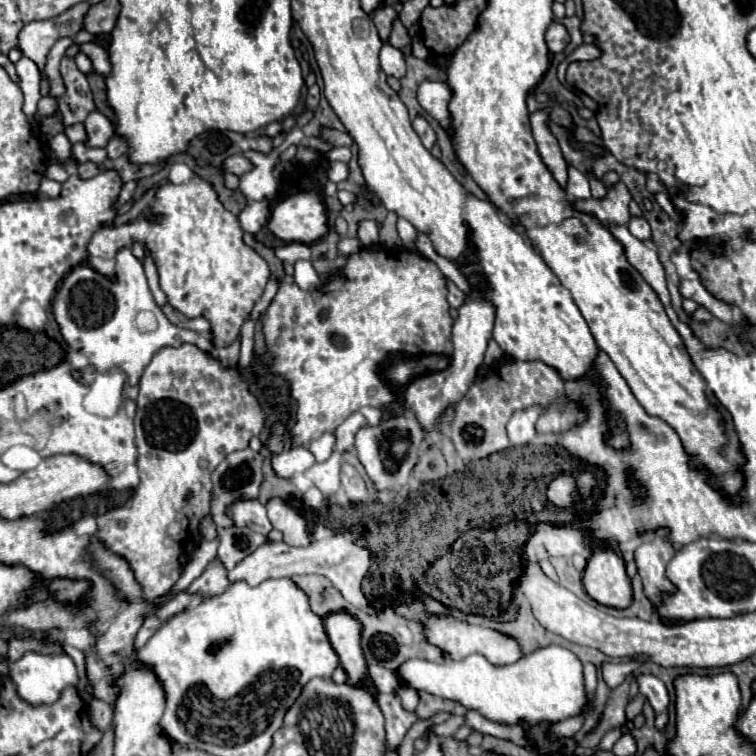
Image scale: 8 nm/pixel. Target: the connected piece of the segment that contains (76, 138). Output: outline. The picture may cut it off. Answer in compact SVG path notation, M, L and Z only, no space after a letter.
M73 125L73 127L67 127L65 134L72 144L79 143L79 141L83 143L83 141L87 139L87 135L85 135L85 127L83 127L83 125Z

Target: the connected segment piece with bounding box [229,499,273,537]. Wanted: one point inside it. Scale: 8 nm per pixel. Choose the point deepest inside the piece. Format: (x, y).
(249, 513)

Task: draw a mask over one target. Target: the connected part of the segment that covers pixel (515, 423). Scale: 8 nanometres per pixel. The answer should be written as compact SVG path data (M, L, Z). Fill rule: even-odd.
M529 407L517 411L507 423L507 435L513 445L527 445L535 437L535 421L543 413L543 407Z

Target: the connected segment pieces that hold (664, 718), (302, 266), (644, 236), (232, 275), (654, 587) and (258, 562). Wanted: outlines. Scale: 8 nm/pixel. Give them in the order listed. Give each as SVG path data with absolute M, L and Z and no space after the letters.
M641 675L637 681L639 681L639 691L647 697L647 701L655 711L655 727L661 733L665 733L669 723L669 695L665 683L655 675Z
M297 261L295 263L295 283L307 291L319 287L319 275L315 273L315 269L309 261Z
M631 217L629 231L631 231L631 235L635 235L639 241L651 241L651 239L653 239L651 227L649 227L649 223L647 223L643 217Z
M197 175L183 185L165 183L149 209L159 215L157 223L149 223L141 215L129 225L103 227L91 237L87 253L91 257L113 259L121 245L131 245L133 241L147 243L157 261L161 289L171 307L187 319L205 317L211 323L214 346L228 346L237 339L243 321L269 281L265 259L243 243L237 217L219 203L213 187Z
M659 529L655 539L649 543L643 543L635 549L635 563L639 569L639 575L643 579L643 587L647 597L651 599L653 607L659 605L661 595L671 593L675 587L665 577L665 565L675 555L673 545L665 539L665 531Z
M345 531L345 533L337 533L321 541L313 541L307 547L291 547L287 543L265 543L255 553L247 555L235 569L231 569L227 577L231 583L245 579L249 585L259 585L271 577L291 577L291 575L305 575L305 573L323 575L335 585L335 589L351 605L355 605L367 615L373 615L375 611L361 591L361 579L367 571L375 567L375 561L371 559L371 553L365 547L357 547L353 541L355 541L355 535Z

